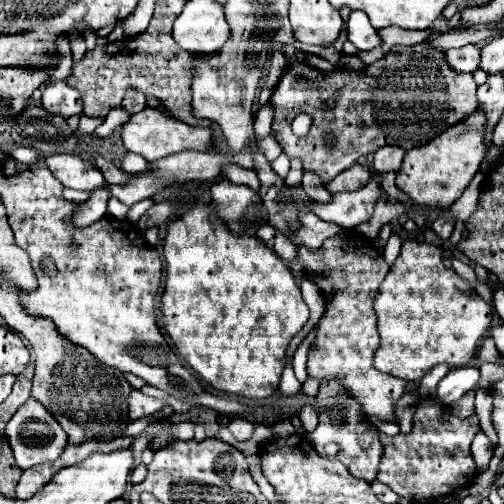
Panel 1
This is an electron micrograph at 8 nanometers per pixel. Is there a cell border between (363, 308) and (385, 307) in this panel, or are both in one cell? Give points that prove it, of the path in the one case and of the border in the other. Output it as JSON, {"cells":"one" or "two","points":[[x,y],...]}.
{"cells":"two","points":[[390,268],[374,300],[374,310],[377,314],[377,327],[380,335],[379,347]]}

